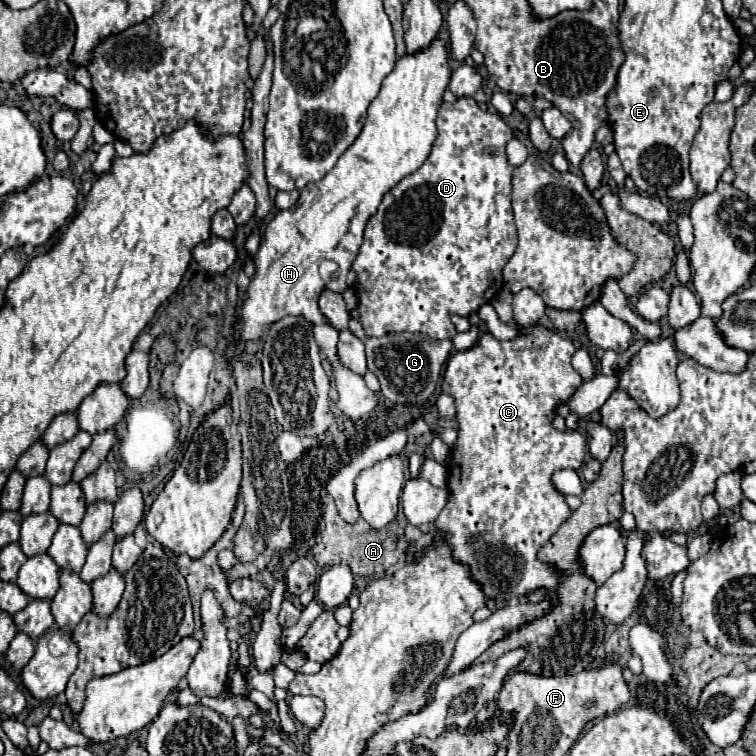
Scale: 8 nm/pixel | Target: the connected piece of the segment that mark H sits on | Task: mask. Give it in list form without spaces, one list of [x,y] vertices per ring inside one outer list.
[[[434,39],[434,43],[426,51],[400,57],[396,61],[394,71],[384,79],[378,99],[374,99],[374,103],[368,107],[368,117],[358,139],[344,151],[344,155],[340,155],[332,171],[328,171],[320,181],[308,183],[300,191],[300,199],[294,207],[278,211],[272,217],[272,221],[264,229],[260,249],[254,255],[256,273],[246,289],[246,299],[240,307],[240,315],[236,317],[230,329],[228,349],[224,353],[228,363],[234,363],[236,355],[246,351],[244,345],[246,341],[258,341],[284,315],[308,315],[308,317],[312,315],[314,325],[324,323],[324,315],[318,309],[320,293],[324,289],[334,289],[342,293],[347,288],[346,275],[362,245],[364,227],[368,219],[376,213],[384,193],[390,191],[400,179],[414,173],[426,161],[426,155],[430,153],[430,147],[436,139],[434,119],[442,101],[442,93],[448,87],[448,81],[450,81],[450,67],[448,67],[448,49],[444,41]]]

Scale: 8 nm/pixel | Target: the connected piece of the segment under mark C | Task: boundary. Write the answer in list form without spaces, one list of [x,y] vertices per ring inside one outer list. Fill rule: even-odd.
[[[536,323],[534,327],[526,329],[528,335],[522,335],[522,339],[514,339],[514,341],[496,341],[490,333],[482,335],[480,341],[466,349],[466,351],[458,351],[454,353],[450,359],[448,359],[448,365],[446,365],[446,373],[444,373],[444,379],[442,379],[442,391],[448,393],[450,397],[454,397],[456,401],[456,419],[458,419],[458,441],[450,453],[450,461],[448,461],[448,489],[450,489],[450,499],[440,515],[440,519],[436,521],[436,529],[444,533],[444,541],[448,541],[452,545],[452,551],[454,551],[454,559],[462,561],[462,563],[470,563],[470,569],[472,569],[472,575],[474,579],[478,579],[478,583],[482,583],[486,595],[490,599],[502,599],[502,601],[508,601],[510,597],[524,597],[528,591],[532,589],[538,589],[538,587],[556,587],[558,579],[560,579],[560,571],[546,565],[546,563],[540,563],[536,559],[536,553],[538,549],[556,533],[556,523],[564,523],[570,515],[570,507],[564,503],[564,497],[552,487],[550,483],[550,477],[554,471],[558,469],[566,469],[566,467],[572,467],[572,469],[580,469],[582,463],[584,463],[584,457],[586,457],[586,439],[580,431],[572,431],[572,433],[566,433],[566,431],[558,431],[552,427],[552,417],[554,417],[554,409],[556,405],[560,403],[566,403],[572,393],[582,385],[582,377],[578,371],[574,371],[574,367],[570,365],[570,359],[576,351],[576,347],[572,345],[572,341],[548,331],[544,325]],[[472,533],[480,533],[482,539],[478,539],[476,543],[468,543],[468,537]]]

